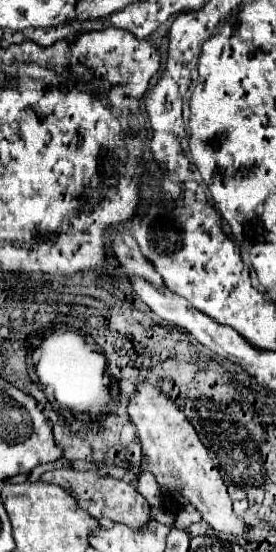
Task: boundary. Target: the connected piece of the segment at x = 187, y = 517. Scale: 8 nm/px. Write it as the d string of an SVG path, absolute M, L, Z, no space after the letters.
M189 508L189 510L183 510L183 512L177 514L177 520L175 520L173 526L177 526L177 528L187 528L187 526L191 526L193 522L199 522L199 520L201 520L201 514L199 514L195 508Z

